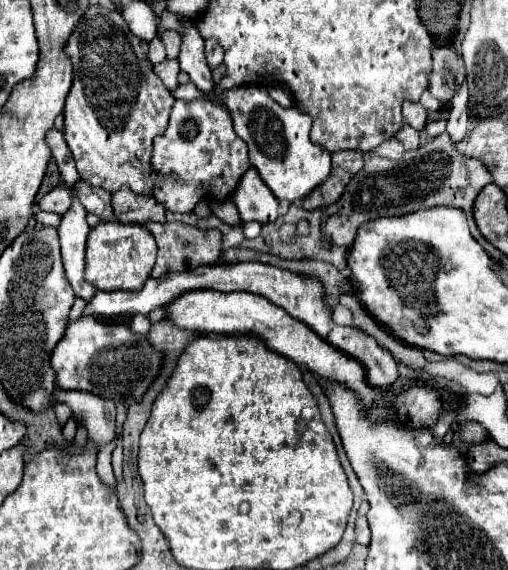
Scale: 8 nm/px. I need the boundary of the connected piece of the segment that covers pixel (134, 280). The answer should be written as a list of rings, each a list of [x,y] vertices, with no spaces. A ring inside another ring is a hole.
[[[103,220],[95,228],[91,228],[87,238],[85,280],[93,284],[97,290],[139,290],[151,274],[155,256],[155,238],[149,234],[145,226],[125,226],[115,220]]]

